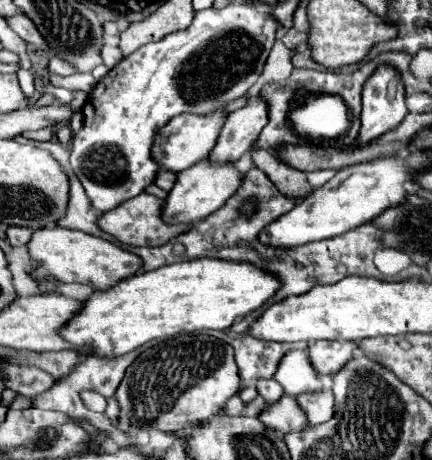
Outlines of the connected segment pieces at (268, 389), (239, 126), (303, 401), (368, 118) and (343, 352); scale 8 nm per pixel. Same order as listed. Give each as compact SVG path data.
M258 380L258 394L266 400L266 402L276 402L280 400L280 396L284 394L284 390L280 388L280 384L276 380Z
M250 96L244 108L230 112L218 136L218 142L206 160L210 164L236 162L244 152L248 152L254 146L266 122L268 122L266 102L260 96Z
M332 390L300 394L300 396L296 396L296 402L300 404L300 408L304 408L304 412L308 416L308 424L312 424L312 426L328 422L334 416Z
M378 66L362 90L362 114L356 144L376 140L376 136L382 136L388 128L396 128L406 112L404 86L398 72L390 66Z
M318 340L308 346L308 356L318 374L336 374L356 350L356 342L328 342Z

